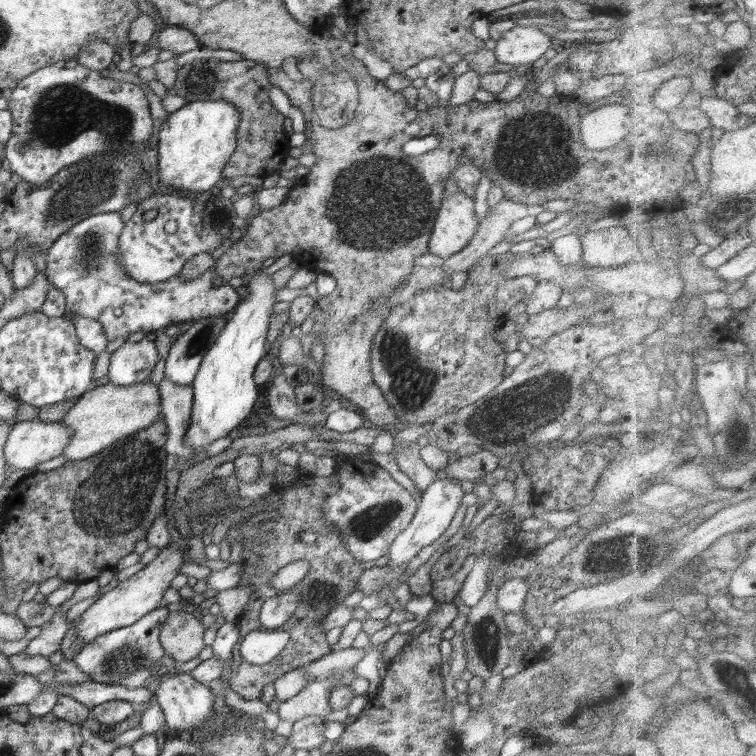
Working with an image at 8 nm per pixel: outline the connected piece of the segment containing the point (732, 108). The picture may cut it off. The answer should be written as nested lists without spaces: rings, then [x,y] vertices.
[[[719,95],[703,97],[697,102],[697,105],[712,118],[714,127],[721,128],[726,132],[740,130],[753,123],[752,117],[742,114],[738,111],[737,105]]]

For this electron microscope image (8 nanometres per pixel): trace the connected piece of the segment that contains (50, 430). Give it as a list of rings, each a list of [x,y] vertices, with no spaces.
[[[18,421],[11,426],[4,446],[5,461],[13,470],[33,469],[62,455],[71,435],[72,430],[61,421]]]

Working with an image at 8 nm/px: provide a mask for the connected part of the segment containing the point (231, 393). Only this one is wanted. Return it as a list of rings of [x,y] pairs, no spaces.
[[[260,269],[246,282],[247,296],[240,297],[215,344],[202,357],[192,380],[192,415],[185,442],[197,452],[204,451],[216,439],[233,436],[238,425],[250,416],[252,407],[260,400],[253,376],[256,365],[272,354],[267,342],[268,319],[272,317],[272,310],[278,302],[277,289],[270,276],[268,271]]]

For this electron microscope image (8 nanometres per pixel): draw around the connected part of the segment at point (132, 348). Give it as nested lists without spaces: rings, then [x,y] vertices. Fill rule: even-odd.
[[[146,338],[139,342],[125,342],[112,351],[108,371],[109,382],[118,386],[130,386],[149,380],[160,359],[154,341]]]

